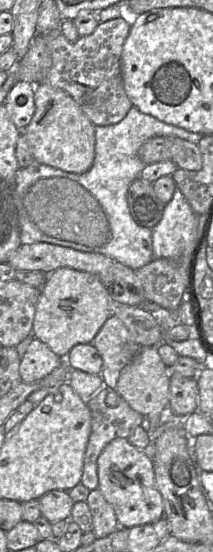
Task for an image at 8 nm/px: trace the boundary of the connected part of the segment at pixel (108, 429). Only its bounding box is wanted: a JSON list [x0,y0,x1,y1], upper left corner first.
[80,385,144,491]

